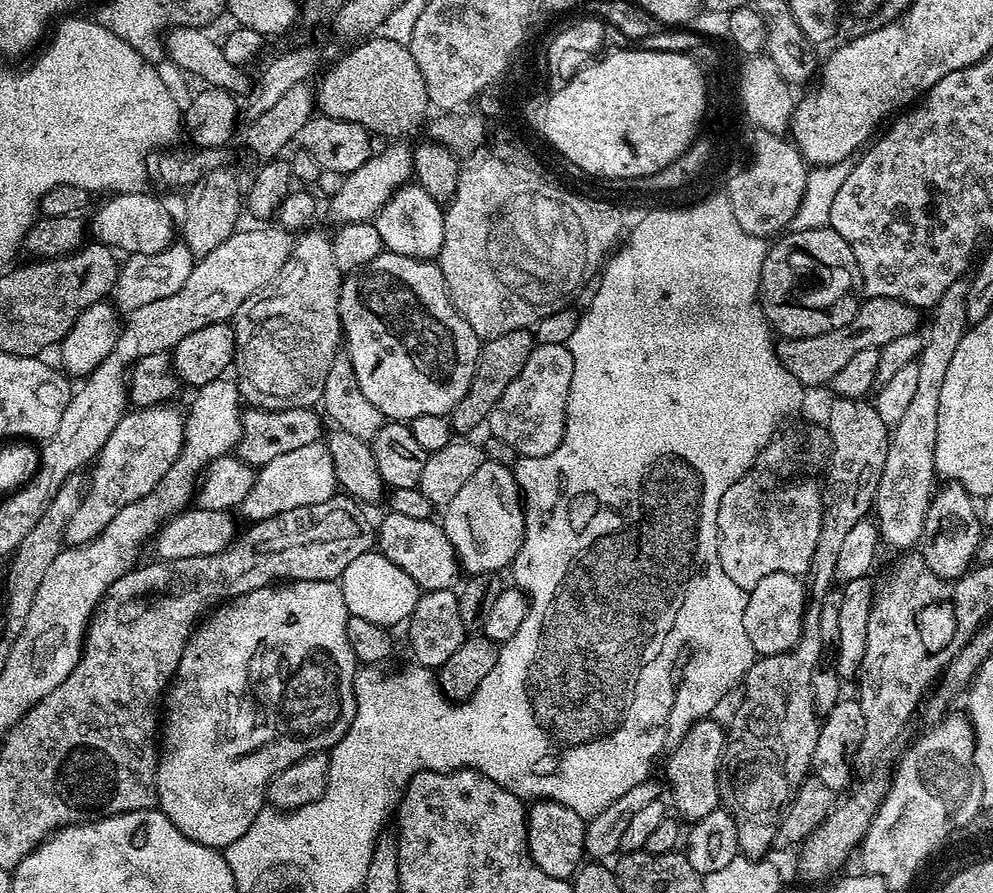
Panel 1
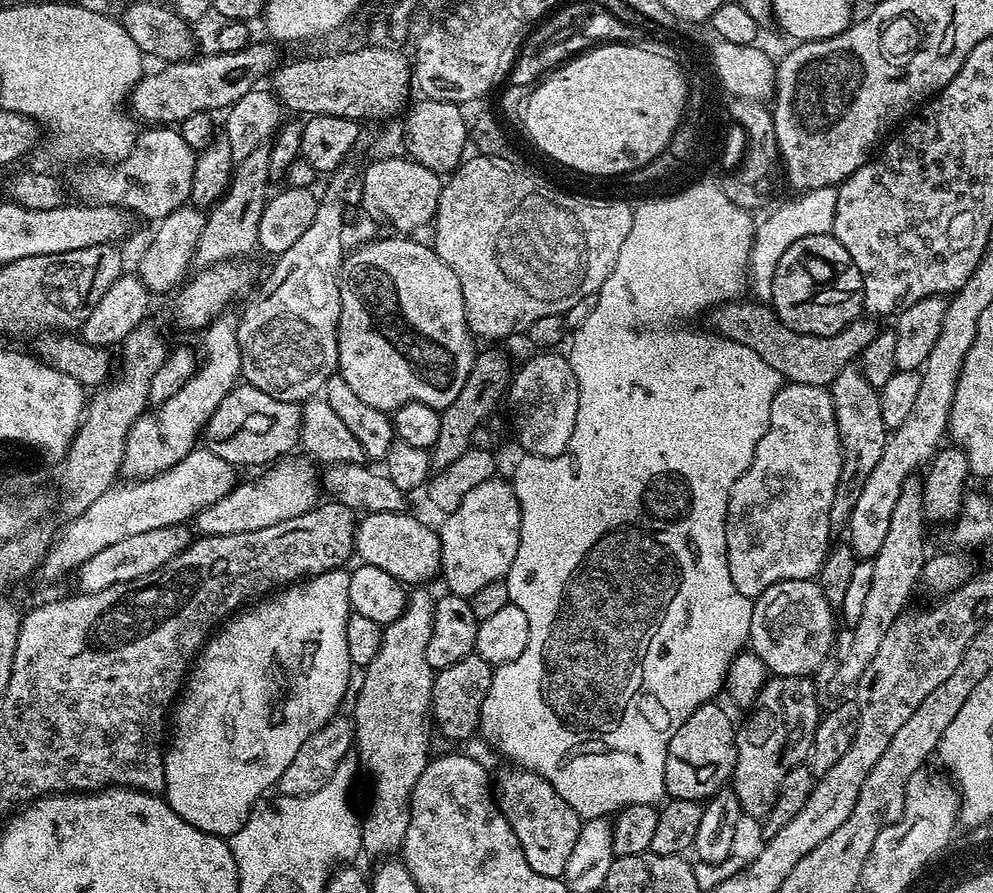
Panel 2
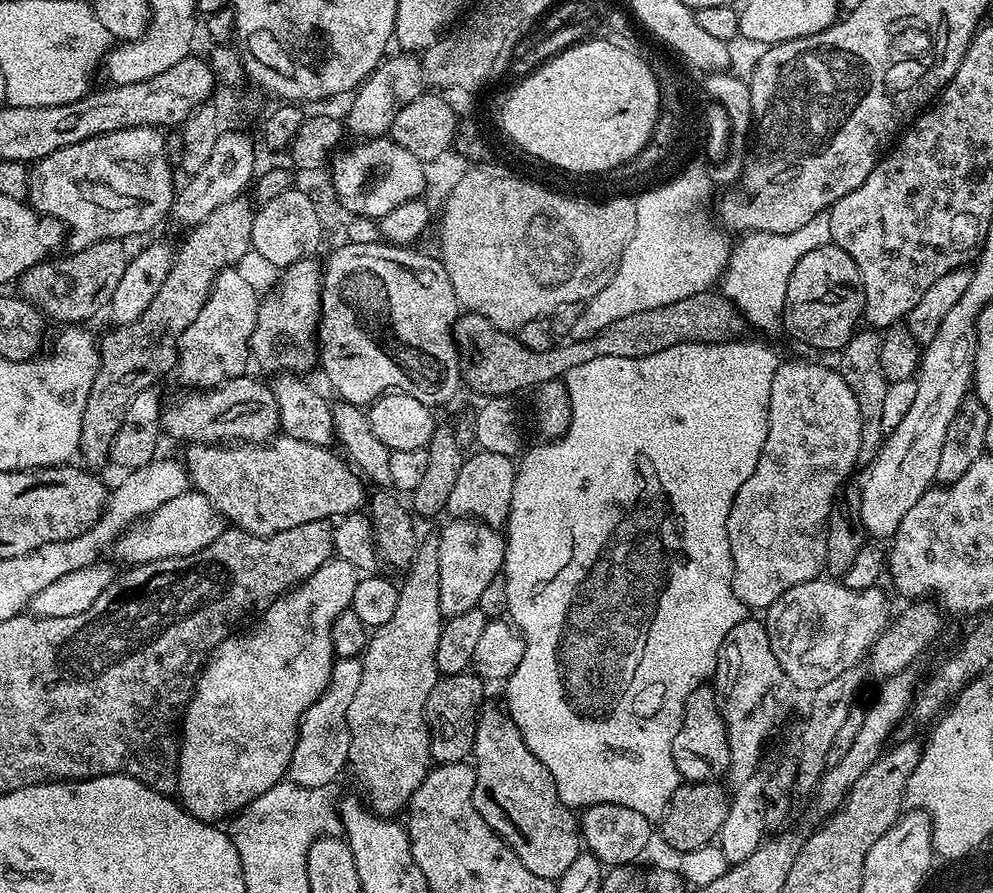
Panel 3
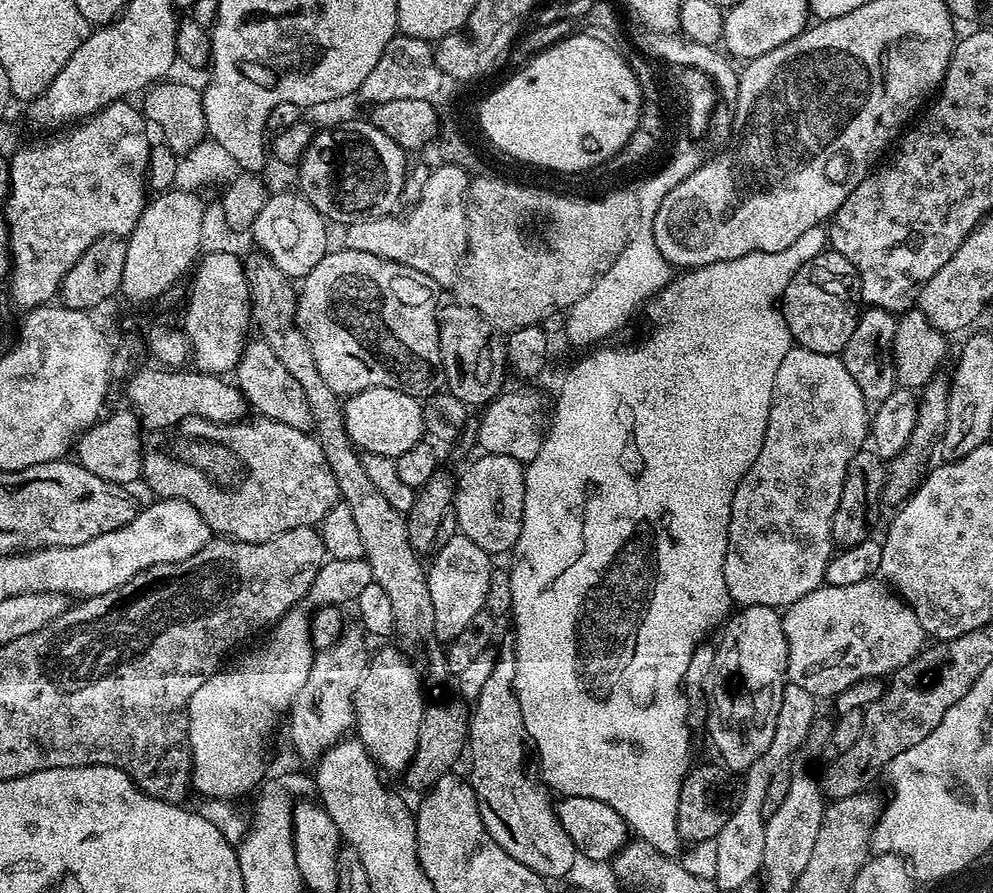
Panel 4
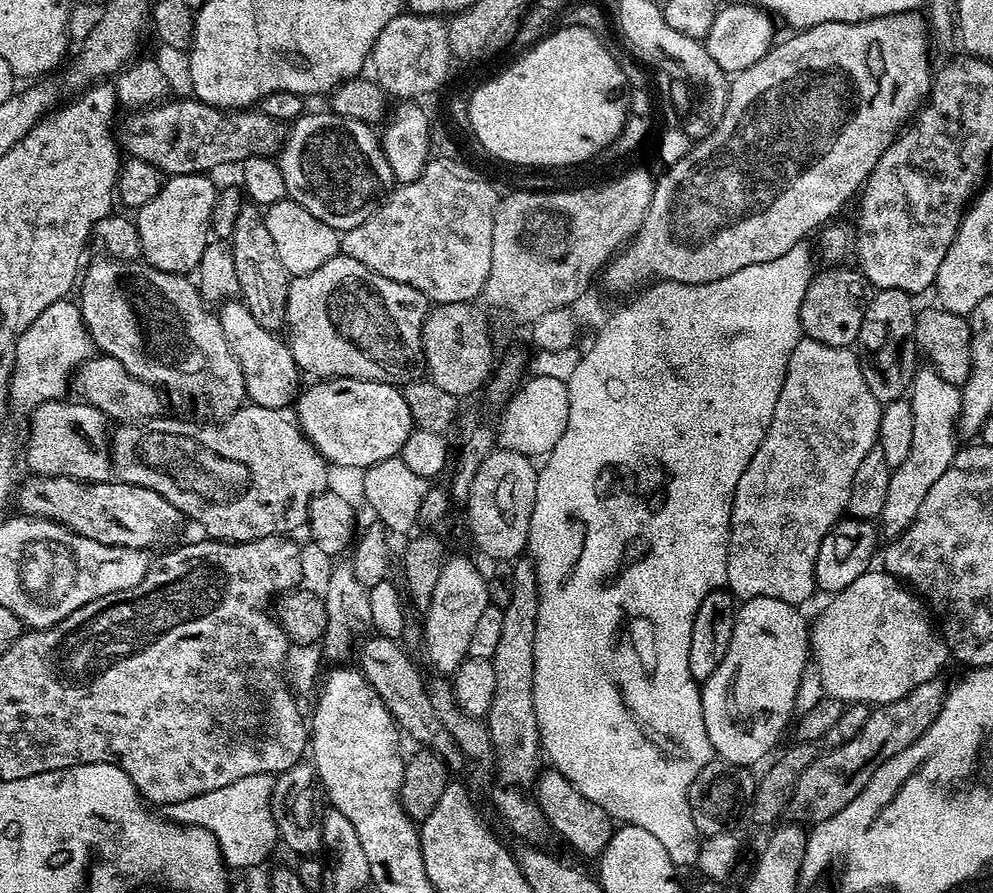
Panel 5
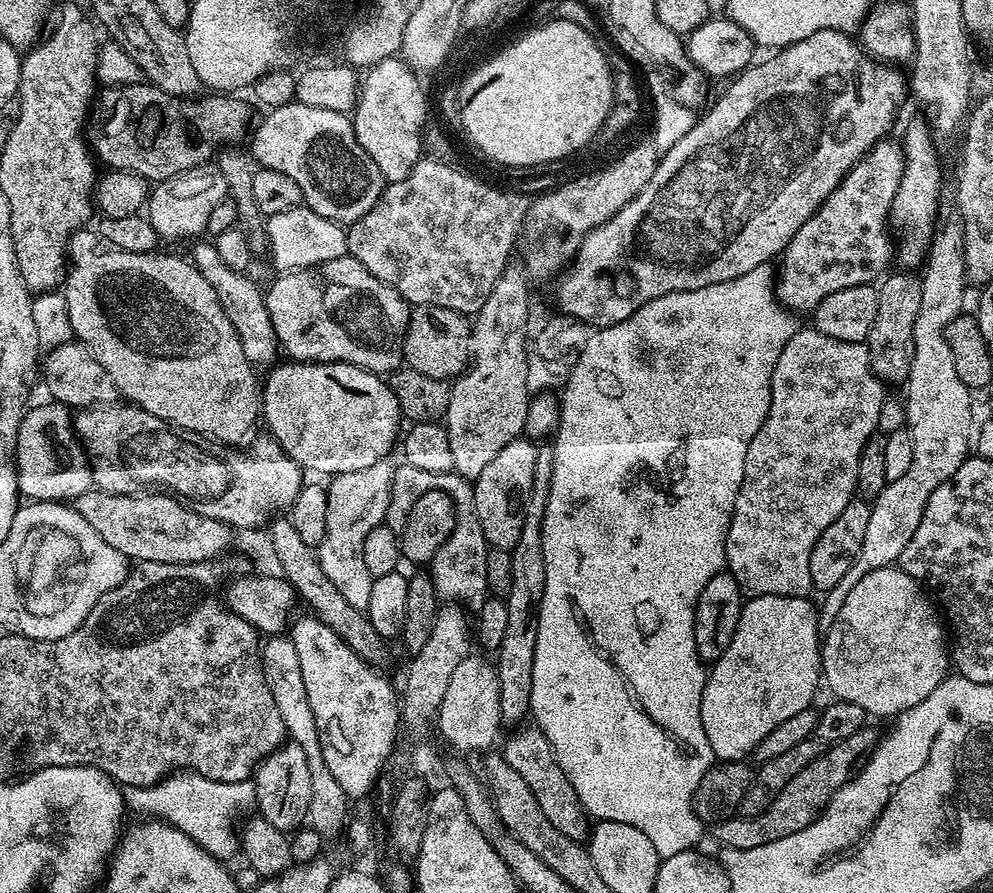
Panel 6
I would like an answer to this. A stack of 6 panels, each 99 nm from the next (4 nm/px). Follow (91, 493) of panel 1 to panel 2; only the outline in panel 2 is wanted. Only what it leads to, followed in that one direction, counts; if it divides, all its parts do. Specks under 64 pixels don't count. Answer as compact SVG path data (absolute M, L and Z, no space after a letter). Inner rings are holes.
M232 310L221 312L215 320L210 321L202 332L204 341L198 344L202 359L195 374L185 382L182 390L178 390L178 394L173 394L166 398L166 402L146 410L130 426L124 442L122 472L125 477L143 478L162 474L170 466L182 462L182 458L186 458L186 454L197 447L204 425L214 410L218 410L222 398L226 398L226 394L230 394L230 390L241 379L239 325L240 317L235 311L232 313Z

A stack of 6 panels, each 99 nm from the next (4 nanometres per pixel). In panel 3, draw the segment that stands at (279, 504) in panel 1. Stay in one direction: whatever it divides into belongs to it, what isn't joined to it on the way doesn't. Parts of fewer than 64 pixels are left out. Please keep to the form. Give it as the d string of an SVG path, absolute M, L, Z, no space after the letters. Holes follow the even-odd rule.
M189 490L170 498L166 506L158 506L143 520L137 520L114 541L114 549L125 560L125 565L152 564L156 560L169 560L175 556L189 556L214 542L226 531L226 521L213 506L210 498Z

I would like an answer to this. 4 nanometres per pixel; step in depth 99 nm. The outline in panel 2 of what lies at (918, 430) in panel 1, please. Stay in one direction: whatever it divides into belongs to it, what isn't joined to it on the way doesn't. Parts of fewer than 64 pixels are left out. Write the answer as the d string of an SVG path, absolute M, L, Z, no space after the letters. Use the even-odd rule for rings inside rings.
M910 478L904 484L902 494L898 498L898 506L894 506L894 518L890 518L890 530L882 541L882 550L871 557L874 566L874 582L870 582L870 590L858 622L851 625L852 641L844 648L840 661L836 664L836 680L840 684L855 685L856 679L874 658L878 646L882 646L882 638L886 638L886 630L894 626L894 622L909 607L908 599L912 591L921 583L921 572L926 559L924 552L924 524L926 513L922 506L924 485Z

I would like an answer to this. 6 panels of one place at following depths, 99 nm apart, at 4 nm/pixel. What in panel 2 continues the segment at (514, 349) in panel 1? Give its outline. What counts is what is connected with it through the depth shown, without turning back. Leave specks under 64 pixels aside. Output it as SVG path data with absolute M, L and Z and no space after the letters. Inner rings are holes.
M475 353L472 369L470 374L466 374L466 382L462 382L462 390L458 390L458 398L454 398L454 402L450 402L450 406L440 412L438 439L430 449L433 469L445 468L450 462L462 458L462 454L466 454L473 447L474 437L485 423L484 419L495 410L499 400L501 403L505 399L513 375L513 365L508 365L498 353Z

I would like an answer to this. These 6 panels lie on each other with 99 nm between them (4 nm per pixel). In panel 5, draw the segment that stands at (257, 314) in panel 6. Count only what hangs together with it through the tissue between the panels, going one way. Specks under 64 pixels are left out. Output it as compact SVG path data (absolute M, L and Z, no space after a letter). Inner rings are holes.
M239 299L223 301L219 305L218 315L226 346L230 346L234 358L242 366L245 397L258 406L287 409L302 388L302 373L297 368L287 343L275 331L262 326Z

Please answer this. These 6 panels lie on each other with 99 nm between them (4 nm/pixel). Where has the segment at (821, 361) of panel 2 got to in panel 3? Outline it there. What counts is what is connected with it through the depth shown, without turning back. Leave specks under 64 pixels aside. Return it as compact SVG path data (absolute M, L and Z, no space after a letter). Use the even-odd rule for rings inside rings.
M709 290L690 298L682 298L673 304L626 314L626 318L618 318L618 322L610 322L606 330L595 332L587 338L576 338L580 340L574 341L572 345L557 343L550 350L541 352L526 350L519 335L498 330L498 326L473 312L457 316L452 337L460 349L463 383L467 387L469 384L481 398L512 398L515 397L515 392L520 392L523 388L535 390L540 384L559 380L567 376L574 366L582 366L586 362L592 362L594 358L610 356L639 361L667 348L679 348L682 344L724 346L720 344L738 339L744 328L746 329L744 315L736 309L735 304L719 291Z

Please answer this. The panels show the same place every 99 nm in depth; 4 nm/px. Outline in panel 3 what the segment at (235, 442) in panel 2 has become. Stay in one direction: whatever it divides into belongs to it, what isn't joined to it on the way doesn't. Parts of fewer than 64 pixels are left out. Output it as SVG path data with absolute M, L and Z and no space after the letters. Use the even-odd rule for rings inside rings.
M245 374L227 380L216 388L207 390L188 390L185 396L177 400L167 401L166 407L160 413L160 422L165 433L168 432L176 440L194 444L227 444L243 442L246 444L263 444L280 432L280 419L278 418L278 404L272 394L271 387L260 380L255 380L252 374Z

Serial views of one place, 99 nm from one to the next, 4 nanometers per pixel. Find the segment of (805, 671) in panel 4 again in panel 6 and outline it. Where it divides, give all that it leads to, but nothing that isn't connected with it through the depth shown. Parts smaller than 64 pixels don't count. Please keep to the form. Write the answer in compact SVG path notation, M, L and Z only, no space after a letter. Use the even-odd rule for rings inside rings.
M891 566L882 568L862 578L858 586L850 592L846 597L846 602L842 605L842 610L834 619L833 626L830 627L828 633L822 636L822 680L833 693L831 694L837 700L845 700L846 702L854 702L854 706L862 706L862 710L869 717L872 716L889 716L895 718L900 713L910 710L914 706L918 706L918 702L922 702L926 698L930 698L930 694L934 694L934 690L941 682L950 675L950 648L946 643L946 628L940 625L942 621L941 613L938 611L937 605L930 599L929 593L915 580L910 578L910 574L903 572L899 566Z

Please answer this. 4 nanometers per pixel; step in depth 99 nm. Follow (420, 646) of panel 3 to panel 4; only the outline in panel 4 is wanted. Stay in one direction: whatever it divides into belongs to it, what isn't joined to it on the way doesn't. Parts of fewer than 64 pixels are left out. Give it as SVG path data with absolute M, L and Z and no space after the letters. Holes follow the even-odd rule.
M399 647L384 648L368 661L368 669L352 699L354 730L381 769L403 773L412 763L418 734L424 724L424 688L421 669L415 668Z

